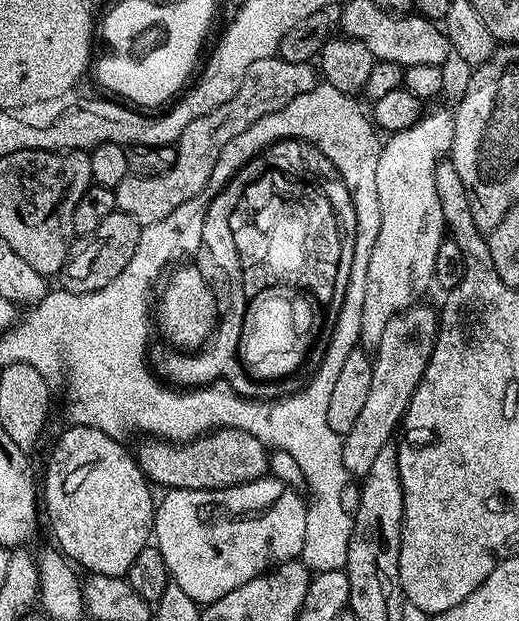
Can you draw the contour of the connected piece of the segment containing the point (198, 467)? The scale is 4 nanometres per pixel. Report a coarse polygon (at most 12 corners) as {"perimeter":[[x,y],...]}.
{"perimeter":[[221,426],[134,450],[149,483],[225,490],[267,475],[262,440]]}

